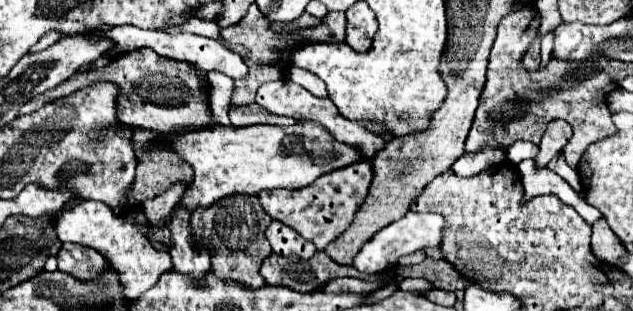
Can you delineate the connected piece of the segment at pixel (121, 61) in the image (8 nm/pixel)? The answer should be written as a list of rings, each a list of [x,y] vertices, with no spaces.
[[[140,48],[130,54],[122,54],[110,60],[108,66],[102,70],[88,70],[88,72],[76,72],[60,86],[48,90],[46,94],[40,94],[38,98],[32,98],[26,102],[18,116],[26,116],[42,108],[44,104],[54,102],[56,98],[70,96],[74,90],[92,86],[94,82],[112,82],[118,86],[118,120],[126,126],[138,126],[138,128],[150,128],[158,132],[170,132],[174,128],[188,128],[188,126],[212,126],[212,112],[210,106],[200,94],[200,80],[194,72],[194,68],[186,62],[170,60],[158,56],[150,48]]]

